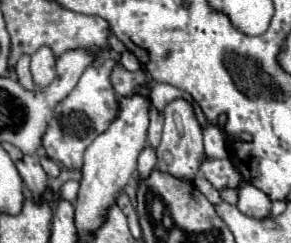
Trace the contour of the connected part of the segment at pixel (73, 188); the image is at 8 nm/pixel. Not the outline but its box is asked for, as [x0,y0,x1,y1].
[60,181,80,203]

